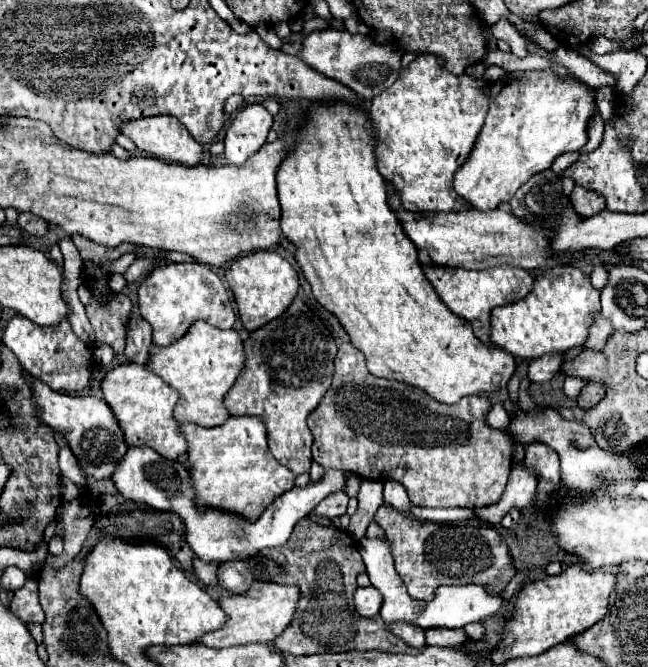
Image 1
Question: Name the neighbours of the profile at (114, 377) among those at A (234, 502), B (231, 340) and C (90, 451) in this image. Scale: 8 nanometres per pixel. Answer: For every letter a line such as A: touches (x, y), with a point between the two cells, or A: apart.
A: touches (184, 436)
B: touches (171, 387)
C: touches (116, 418)

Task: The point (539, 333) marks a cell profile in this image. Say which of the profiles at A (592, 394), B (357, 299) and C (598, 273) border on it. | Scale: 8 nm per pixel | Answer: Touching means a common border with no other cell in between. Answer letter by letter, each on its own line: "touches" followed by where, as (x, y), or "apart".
A: apart
B: touches (508, 352)
C: touches (593, 284)

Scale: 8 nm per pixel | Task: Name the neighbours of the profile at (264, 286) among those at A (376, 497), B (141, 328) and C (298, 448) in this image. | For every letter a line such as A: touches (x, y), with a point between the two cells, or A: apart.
A: apart
B: apart
C: touches (275, 318)

